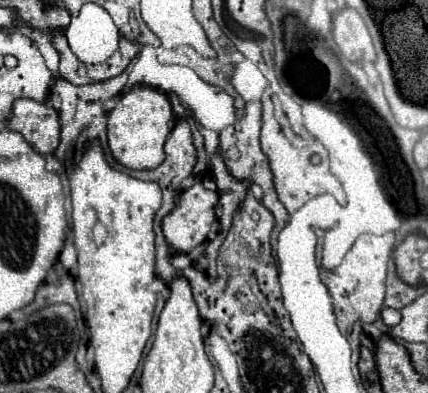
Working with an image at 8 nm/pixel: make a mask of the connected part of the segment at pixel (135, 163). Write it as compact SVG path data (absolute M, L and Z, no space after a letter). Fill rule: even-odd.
M134 86L108 114L108 148L116 162L130 170L152 170L164 160L164 140L172 130L174 114L168 98L152 88Z

